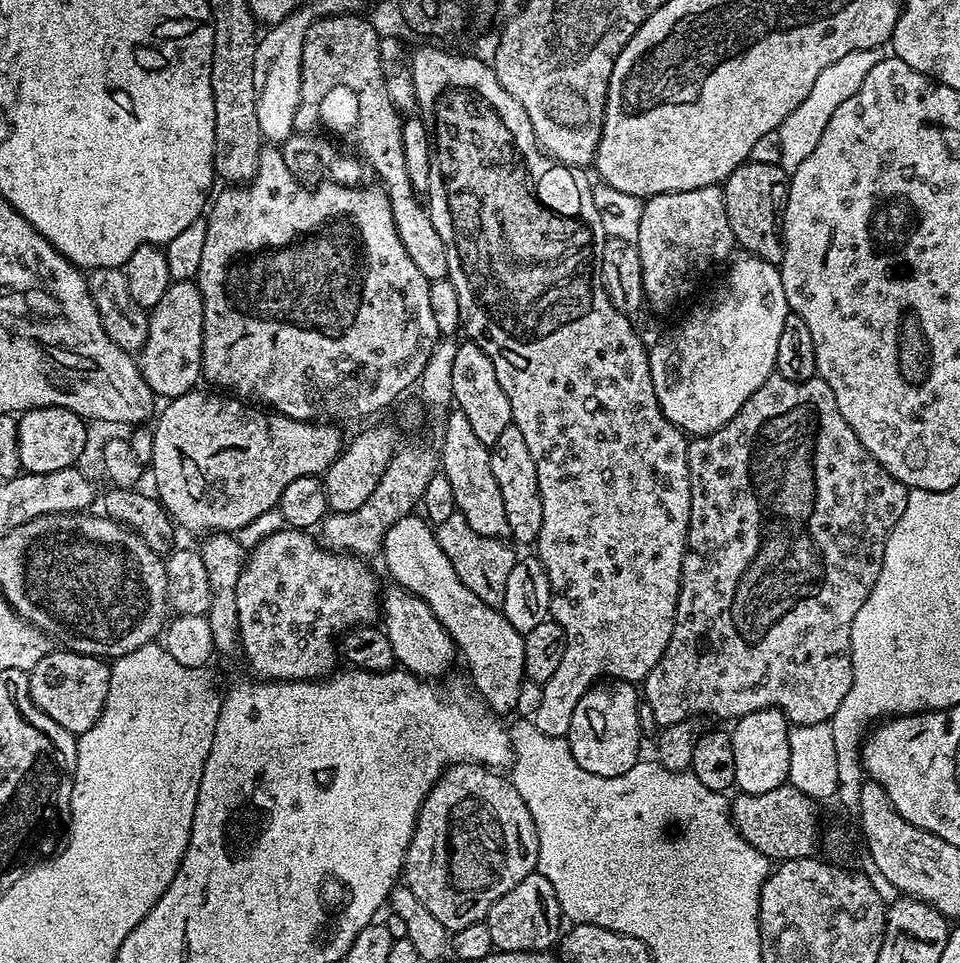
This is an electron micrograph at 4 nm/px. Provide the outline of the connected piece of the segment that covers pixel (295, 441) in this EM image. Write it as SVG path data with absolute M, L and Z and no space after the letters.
M193 390L171 397L165 403L168 405L164 413L155 417L152 428L154 454L150 471L156 483L155 495L173 521L188 532L239 533L239 528L254 523L271 508L273 511L279 505L282 490L286 490L294 478L320 476L342 451L342 439L335 423L295 420L278 412L249 406L228 394L207 396L200 391Z

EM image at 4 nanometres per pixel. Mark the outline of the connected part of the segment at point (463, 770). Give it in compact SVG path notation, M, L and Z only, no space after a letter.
M467 762L449 764L440 776L440 781L433 786L428 797L422 802L414 826L414 834L404 852L403 883L414 894L414 898L418 898L418 902L422 902L422 906L426 906L426 910L430 910L430 914L434 914L434 918L438 918L438 922L442 922L442 926L452 934L462 931L463 928L471 924L481 923L487 917L490 906L494 906L494 902L498 898L502 898L502 894L506 894L506 890L514 890L514 886L518 886L518 882L522 882L522 878L526 878L531 872L537 871L538 830L534 826L534 818L530 814L526 802L522 802L522 794L518 794L518 790L513 786L511 779L507 775L500 775L504 774L485 768L483 764Z

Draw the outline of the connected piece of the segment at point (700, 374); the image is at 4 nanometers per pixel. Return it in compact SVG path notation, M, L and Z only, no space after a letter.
M738 256L727 265L724 285L712 300L698 305L673 332L651 345L648 354L662 414L692 438L726 426L746 398L776 372L778 338L790 311L780 269L757 256Z

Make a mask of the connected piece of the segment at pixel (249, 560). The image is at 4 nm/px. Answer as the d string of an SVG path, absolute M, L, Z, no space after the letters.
M281 527L281 532L272 532L265 540L256 544L256 549L247 553L244 567L240 570L240 581L236 587L236 613L240 619L238 644L244 648L244 656L248 659L248 668L253 677L262 680L323 680L337 671L338 664L338 638L352 628L372 626L377 623L382 612L382 588L376 585L376 576L367 568L363 559L351 554L333 552L331 548L324 547L315 535L298 528Z

